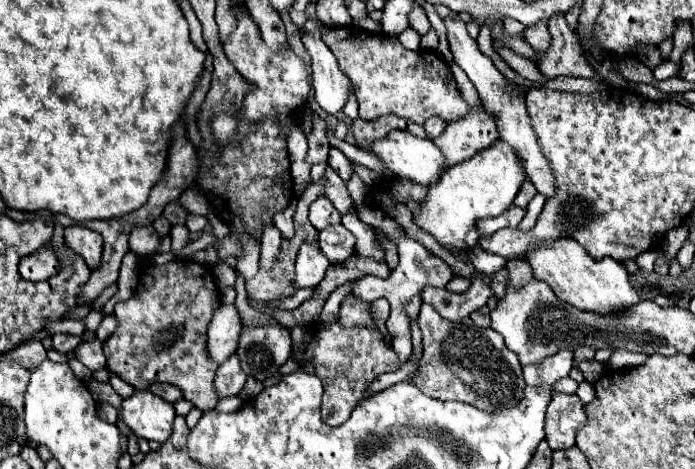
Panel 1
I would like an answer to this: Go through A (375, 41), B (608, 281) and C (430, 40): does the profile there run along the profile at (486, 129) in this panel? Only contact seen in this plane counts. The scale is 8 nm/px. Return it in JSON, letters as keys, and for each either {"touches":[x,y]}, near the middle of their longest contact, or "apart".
{"A":{"touches":[461,117]},"B":"apart","C":"apart"}

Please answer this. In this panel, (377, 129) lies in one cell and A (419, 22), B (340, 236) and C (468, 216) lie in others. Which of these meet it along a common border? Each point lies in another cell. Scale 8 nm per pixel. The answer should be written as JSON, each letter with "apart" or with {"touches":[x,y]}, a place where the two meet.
{"A":"apart","B":"apart","C":"apart"}

